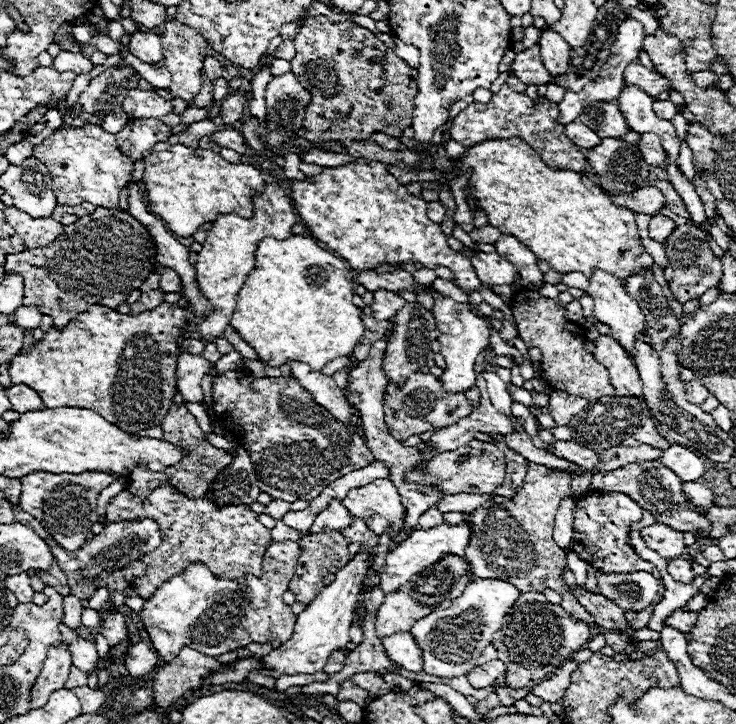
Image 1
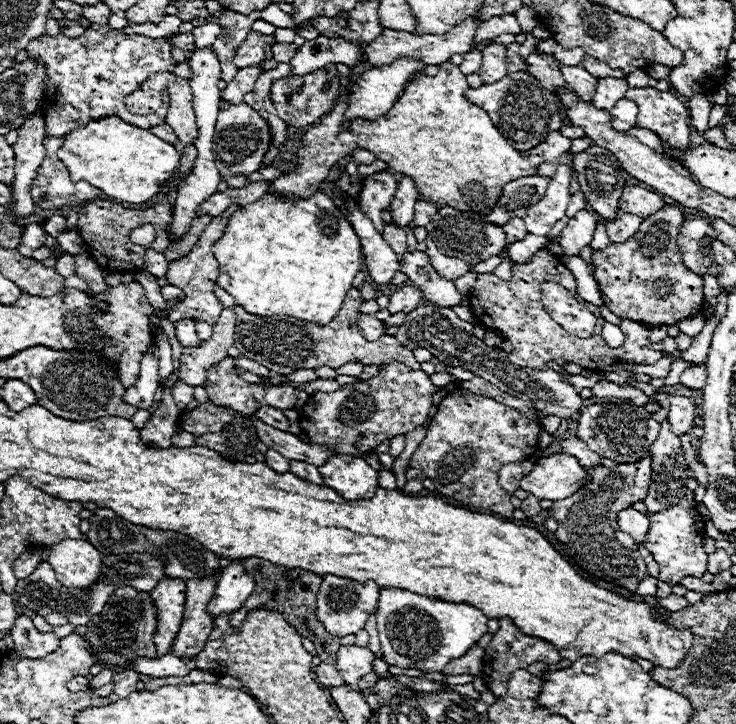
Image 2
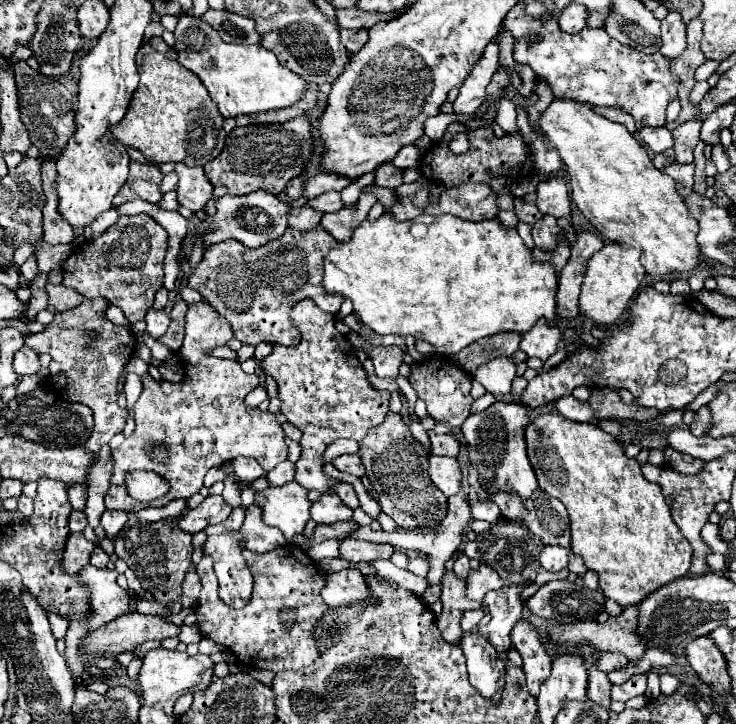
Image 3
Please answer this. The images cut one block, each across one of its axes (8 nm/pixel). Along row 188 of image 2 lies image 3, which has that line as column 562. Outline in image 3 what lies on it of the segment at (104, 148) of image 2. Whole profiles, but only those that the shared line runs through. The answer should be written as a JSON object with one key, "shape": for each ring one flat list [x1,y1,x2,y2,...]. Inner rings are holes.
{"shape":[[554,98,540,126,548,146,560,152,578,210,604,238,640,248,646,274,692,272,704,262,696,242,698,220,690,216,686,202,676,192,676,182,654,168,646,148,622,124,598,116,590,104]]}

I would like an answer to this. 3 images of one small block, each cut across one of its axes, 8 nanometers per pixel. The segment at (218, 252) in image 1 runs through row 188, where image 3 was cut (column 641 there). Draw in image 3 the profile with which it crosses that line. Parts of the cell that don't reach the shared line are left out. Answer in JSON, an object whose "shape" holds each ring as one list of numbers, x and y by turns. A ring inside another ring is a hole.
{"shape":[[616,242,606,244,588,262,588,270,580,292,580,312,590,320,594,320,596,324,602,324,602,326,616,324,624,316,630,300,634,298,638,286,642,284,644,274,646,272,644,272,644,266,640,264,640,250,634,250,626,244,616,244]]}

